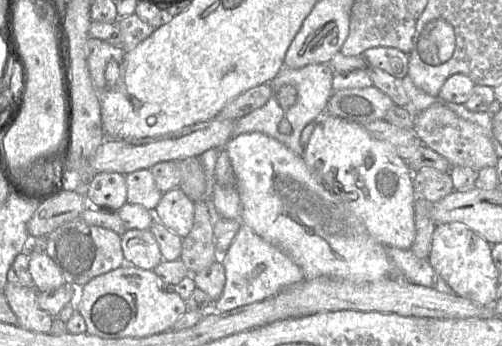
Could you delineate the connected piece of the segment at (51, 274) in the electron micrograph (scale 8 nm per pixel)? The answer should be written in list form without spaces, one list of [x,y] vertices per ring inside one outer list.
[[[29,248],[29,271],[38,292],[54,290],[65,284],[64,278],[43,248]]]

